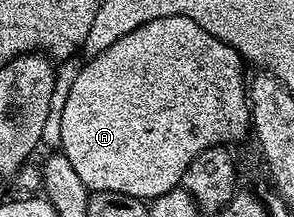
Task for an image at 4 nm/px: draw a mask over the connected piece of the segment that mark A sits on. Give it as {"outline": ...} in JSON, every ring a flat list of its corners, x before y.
{"outline":[[163,16,150,22,143,23,135,32,127,32,115,44,107,48,107,52,94,54,88,59,89,63,78,72,65,94,65,103,61,106,61,146,60,153,71,160,75,172,79,172,79,180,87,184,90,191,106,190,107,192,123,192,127,196,135,196,142,200,152,200,163,196,163,192,171,192,182,185,185,173,190,164,203,151,213,146,225,146,229,142,237,142,251,130,249,117,249,92,247,89,246,63,241,53,234,46,219,41,215,36,203,32,195,20,187,16]]}

